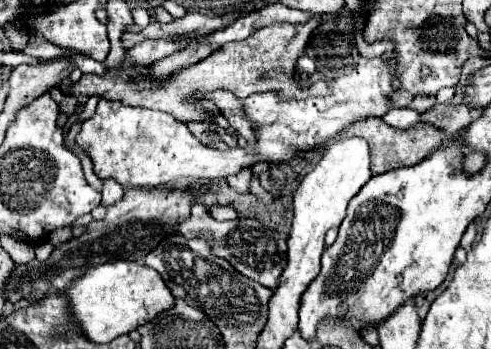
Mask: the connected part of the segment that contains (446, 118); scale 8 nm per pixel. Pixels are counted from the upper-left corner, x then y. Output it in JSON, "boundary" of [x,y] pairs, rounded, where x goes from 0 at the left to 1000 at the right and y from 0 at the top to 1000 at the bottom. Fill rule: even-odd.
{"boundary":[[[914,289],[914,295],[882,301],[878,312],[870,312],[857,330],[857,347],[878,352],[890,370],[906,375],[910,393],[927,393],[927,381],[943,381],[943,370],[951,370],[951,358],[959,358],[963,335],[959,335],[955,301]]]}

